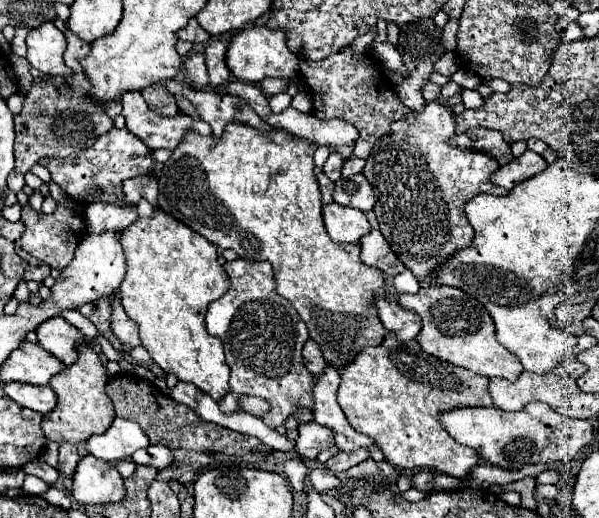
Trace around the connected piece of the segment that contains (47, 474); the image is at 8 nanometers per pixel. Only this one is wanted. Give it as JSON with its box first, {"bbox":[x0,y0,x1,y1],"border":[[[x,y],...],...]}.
{"bbox":[22,460,58,484],"border":[[[32,460],[32,462],[26,462],[26,466],[22,466],[26,474],[32,474],[32,476],[38,476],[42,478],[44,482],[48,484],[54,484],[58,480],[58,470],[52,468],[50,464],[46,464],[44,460]]]}

